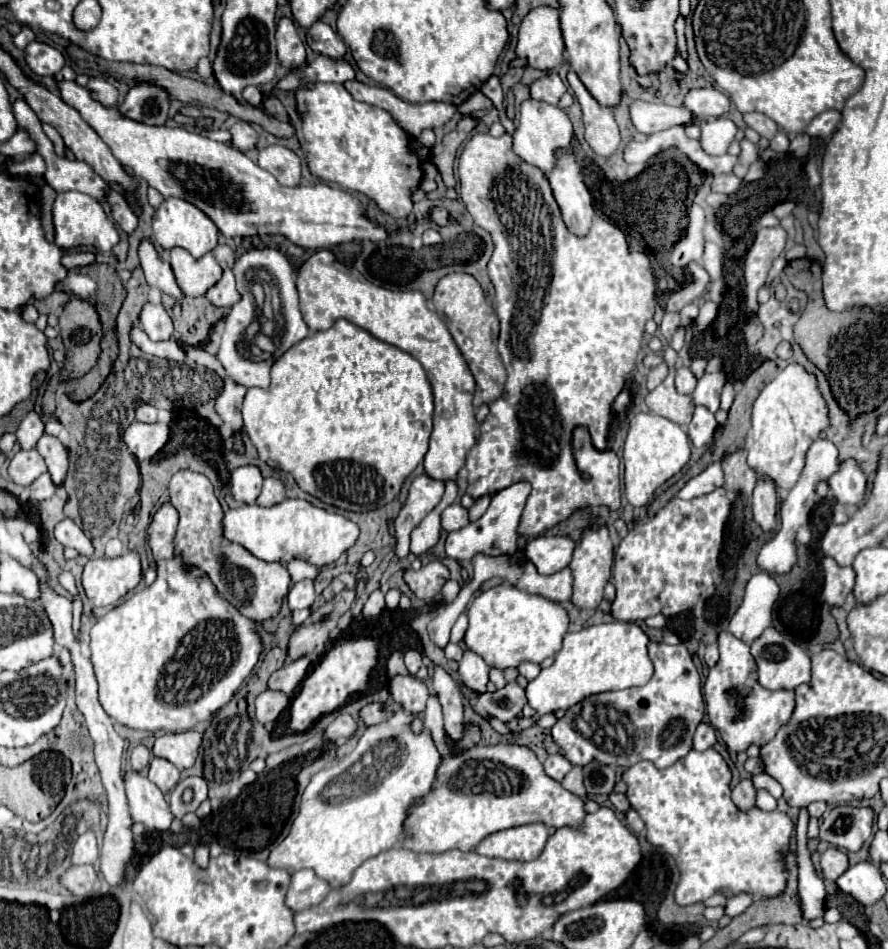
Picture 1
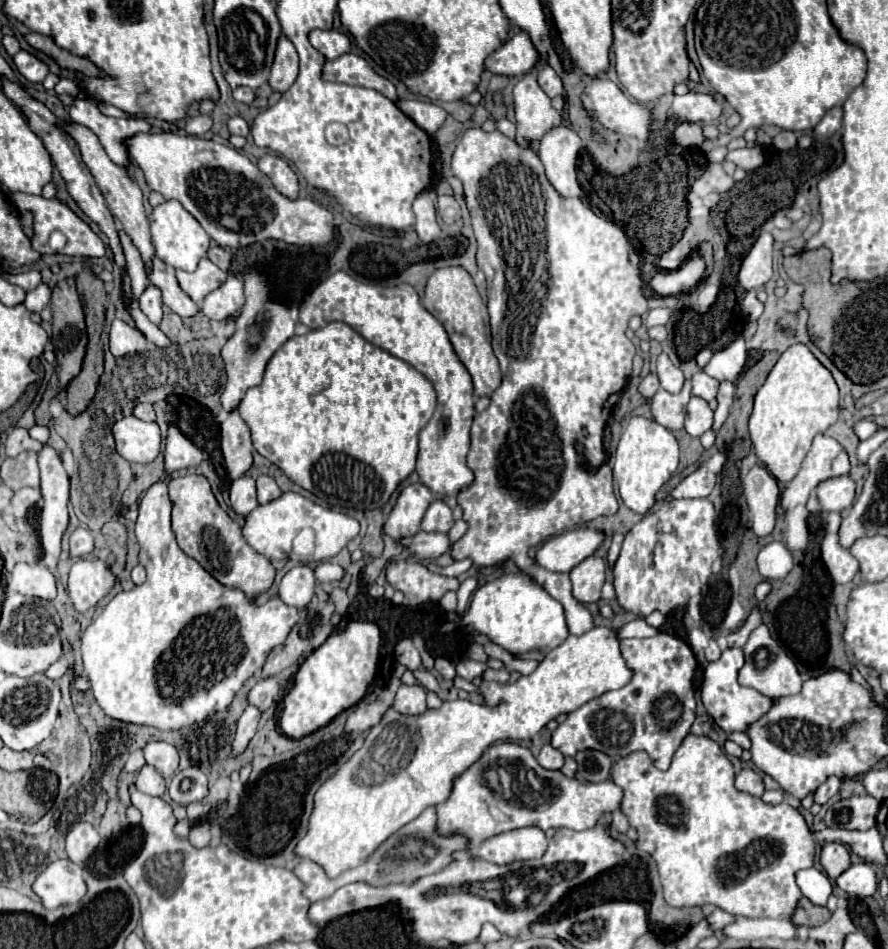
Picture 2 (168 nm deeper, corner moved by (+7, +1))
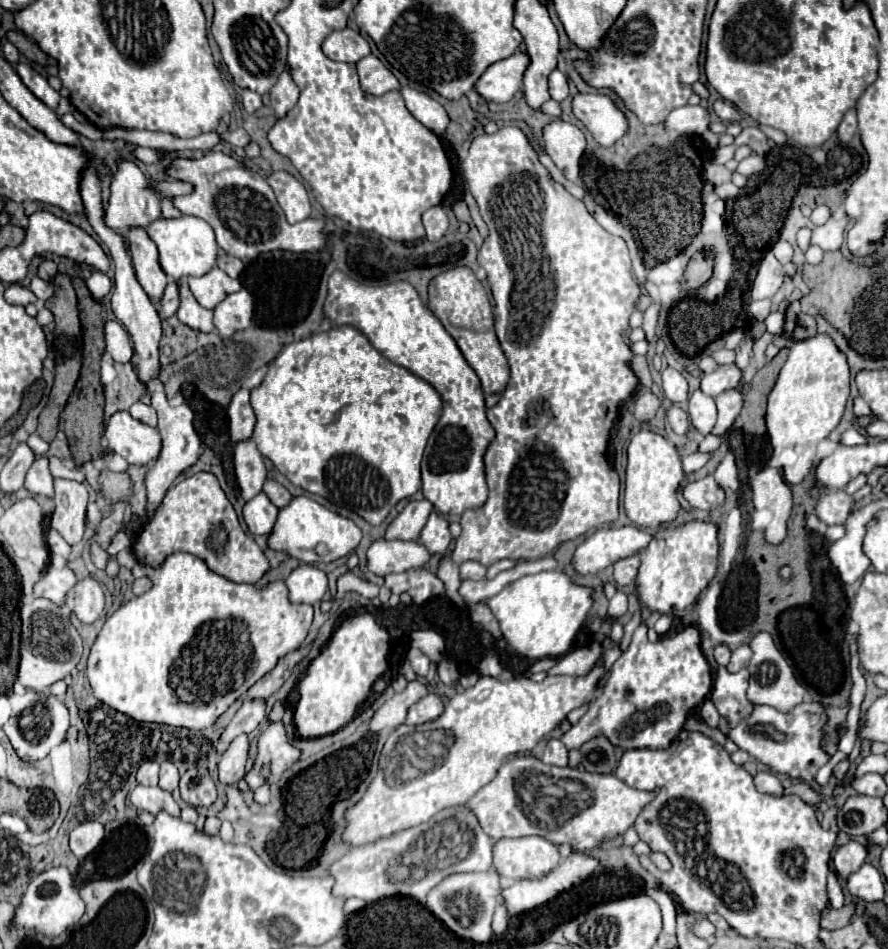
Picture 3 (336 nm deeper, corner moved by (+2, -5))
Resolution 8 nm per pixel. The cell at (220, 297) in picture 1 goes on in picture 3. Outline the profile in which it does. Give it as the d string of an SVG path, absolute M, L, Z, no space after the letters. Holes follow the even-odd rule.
M247 290L229 294L215 310L215 328L223 336L233 336L237 330L245 330L253 322L253 298Z

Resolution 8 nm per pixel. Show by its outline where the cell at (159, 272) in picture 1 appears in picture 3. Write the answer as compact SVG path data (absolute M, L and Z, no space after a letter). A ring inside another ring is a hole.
M179 280L181 284L181 306L177 310L177 318L191 326L193 330L199 330L199 332L213 332L215 326L213 326L213 310L209 308L203 308L195 296L191 294L189 286L185 280Z

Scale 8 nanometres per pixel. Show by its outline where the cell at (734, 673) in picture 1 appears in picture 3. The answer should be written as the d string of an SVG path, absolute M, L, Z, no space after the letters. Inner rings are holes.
M725 666L717 668L715 684L711 690L711 700L717 706L719 714L729 720L729 726L739 724L753 710L753 704L745 696L750 676L745 668L737 674L727 672Z

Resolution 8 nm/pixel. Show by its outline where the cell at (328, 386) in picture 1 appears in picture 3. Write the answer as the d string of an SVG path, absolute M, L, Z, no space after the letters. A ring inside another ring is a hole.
M337 326L337 328L331 328L327 332L317 332L309 338L303 338L303 340L297 340L297 342L291 342L287 344L279 354L277 358L269 364L269 370L263 378L263 382L251 390L251 406L257 414L257 424L255 424L255 432L253 432L253 440L259 448L259 452L263 456L267 456L275 468L279 472L283 472L295 486L301 486L313 494L319 494L323 498L327 498L329 502L333 502L335 506L341 506L341 508L349 508L353 512L357 512L365 522L369 522L371 526L379 526L389 510L403 498L409 498L413 496L419 488L421 488L421 472L419 472L419 464L421 464L421 458L423 458L423 450L425 450L425 444L429 440L429 434L433 432L439 416L441 416L441 396L437 394L437 390L421 380L419 376L411 374L407 368L403 366L397 366L393 362L389 362L385 356L381 356L373 346L371 342L367 340L367 336L363 332L359 332L355 326Z

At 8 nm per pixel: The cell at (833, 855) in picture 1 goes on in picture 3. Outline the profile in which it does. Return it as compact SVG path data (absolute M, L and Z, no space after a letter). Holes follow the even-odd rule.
M849 840L847 844L843 844L835 856L833 856L833 866L835 866L835 872L841 876L841 878L847 878L849 874L853 874L855 870L859 870L863 864L865 864L865 858L869 854L869 848L861 842L855 842L855 840Z

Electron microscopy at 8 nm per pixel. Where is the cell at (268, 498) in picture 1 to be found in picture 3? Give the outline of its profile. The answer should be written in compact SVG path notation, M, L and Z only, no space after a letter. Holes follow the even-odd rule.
M267 480L265 482L265 486L263 486L263 492L269 496L269 500L277 506L277 508L285 508L289 502L291 502L291 494L289 494L289 490L285 488L285 486L281 486L279 482L275 482L275 480Z

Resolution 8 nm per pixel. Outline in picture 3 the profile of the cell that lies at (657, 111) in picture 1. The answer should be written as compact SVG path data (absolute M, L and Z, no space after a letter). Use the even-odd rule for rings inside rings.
M575 94L571 110L603 148L613 146L627 132L623 112L603 94Z

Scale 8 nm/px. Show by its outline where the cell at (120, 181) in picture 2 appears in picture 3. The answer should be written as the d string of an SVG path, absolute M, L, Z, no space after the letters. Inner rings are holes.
M143 228L131 230L129 246L131 246L133 268L135 268L141 288L147 292L147 296L151 298L153 304L159 304L163 290L167 286L167 276L159 266L157 246L151 242L151 238L147 236L147 232Z

